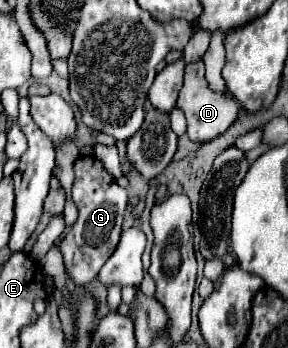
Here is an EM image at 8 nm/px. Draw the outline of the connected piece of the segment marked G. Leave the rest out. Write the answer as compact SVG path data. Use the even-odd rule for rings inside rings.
M84 155L78 157L78 161L74 163L72 201L78 207L78 219L62 239L60 249L70 279L76 285L88 285L92 279L98 277L102 265L118 247L122 219L128 205L128 193L114 181L114 177L106 171L100 159L96 159L94 155Z

